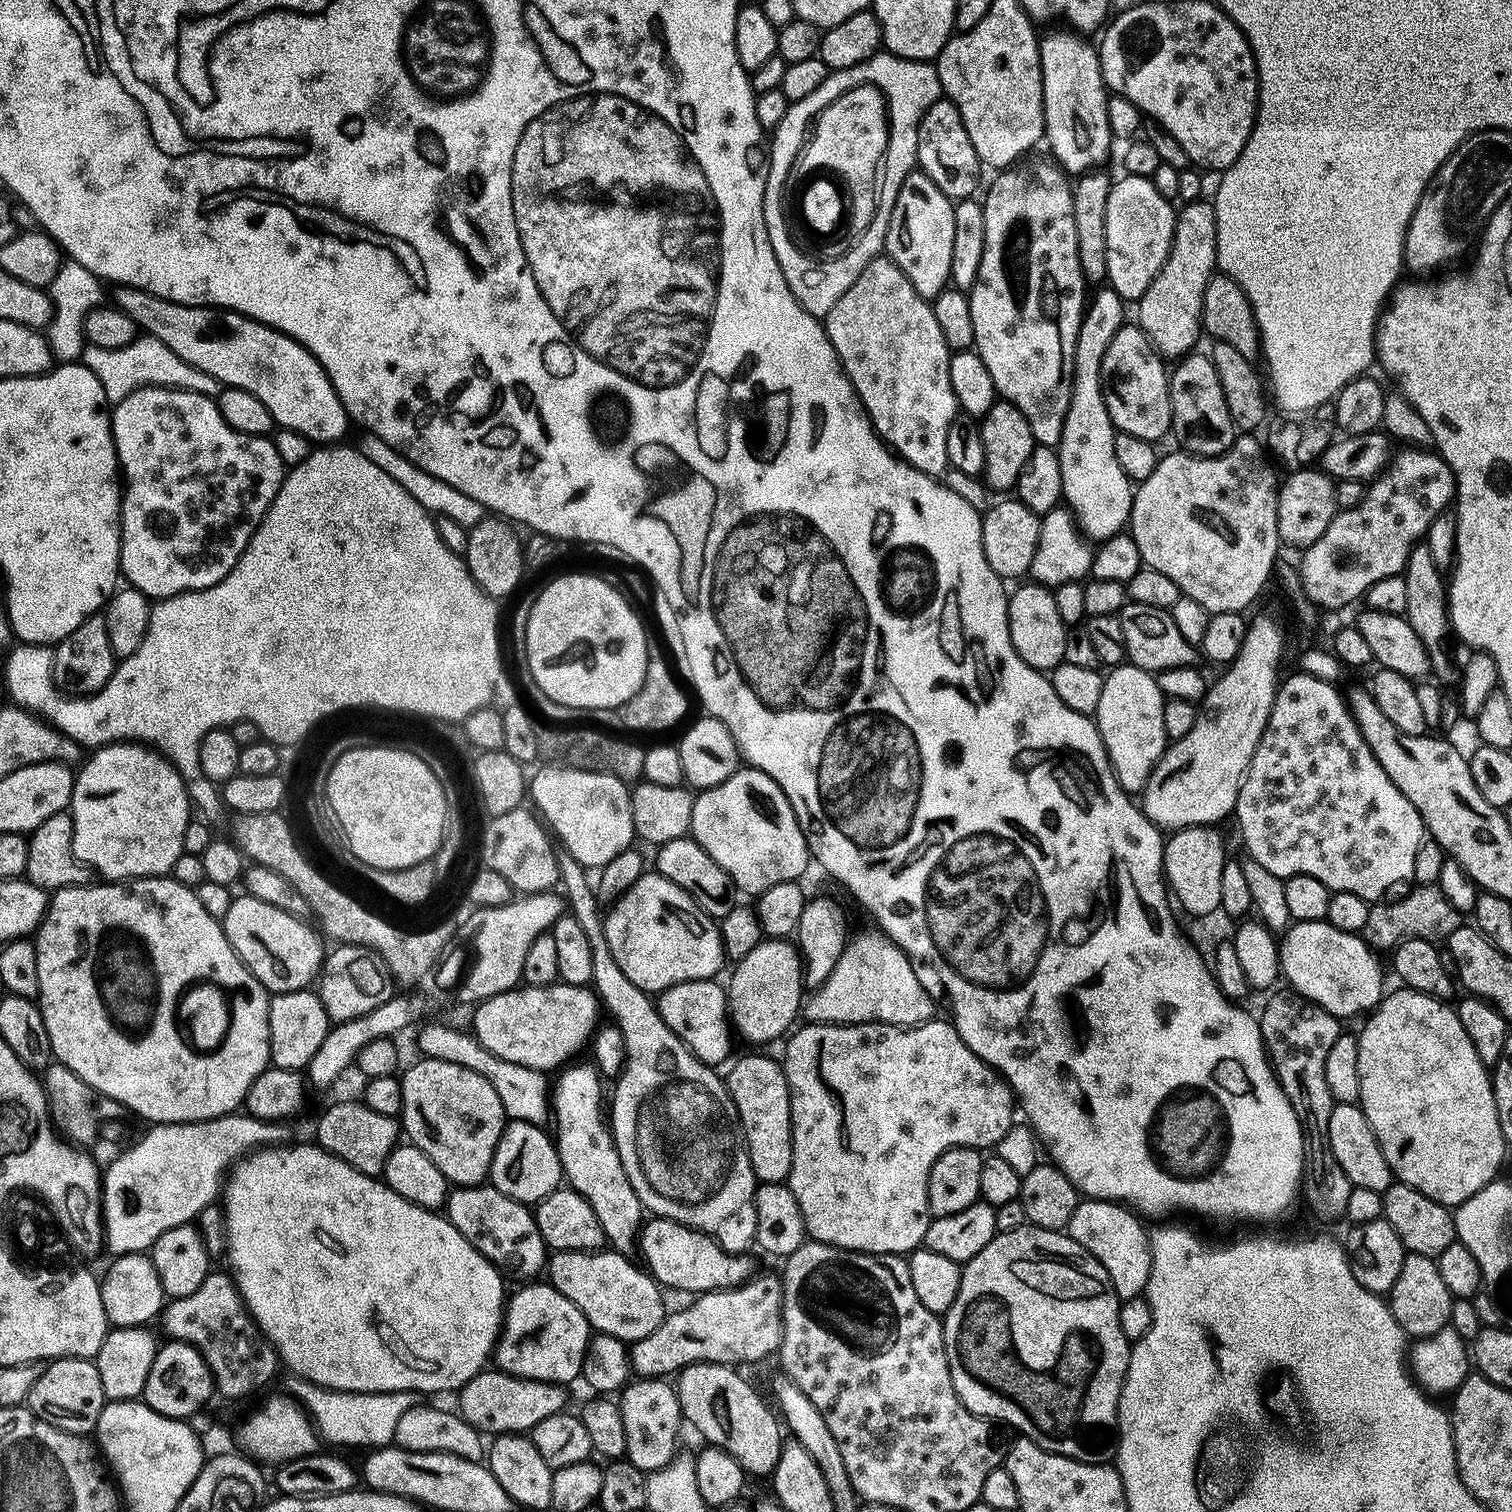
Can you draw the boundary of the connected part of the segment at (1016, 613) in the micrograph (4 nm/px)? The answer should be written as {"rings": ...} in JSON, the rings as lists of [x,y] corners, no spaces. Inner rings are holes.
{"rings":[[[1028,582],[1025,588],[1013,591],[1008,602],[1010,638],[1014,642],[1014,650],[1018,650],[1026,666],[1045,674],[1052,674],[1059,664],[1065,663],[1066,646],[1070,642],[1060,604],[1052,596],[1055,595],[1043,585]]]}

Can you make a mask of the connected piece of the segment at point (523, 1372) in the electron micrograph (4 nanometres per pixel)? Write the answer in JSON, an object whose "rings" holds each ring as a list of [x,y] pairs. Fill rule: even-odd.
{"rings":[[[532,1282],[529,1288],[524,1288],[516,1297],[509,1299],[506,1304],[506,1311],[504,1314],[504,1327],[500,1333],[500,1338],[494,1353],[494,1364],[499,1371],[508,1372],[512,1376],[518,1378],[526,1378],[527,1380],[537,1380],[543,1384],[559,1384],[561,1386],[569,1386],[575,1380],[579,1381],[584,1374],[584,1363],[586,1362],[586,1354],[588,1347],[592,1345],[592,1337],[594,1335],[590,1322],[586,1318],[586,1314],[582,1314],[582,1310],[578,1310],[578,1306],[574,1306],[574,1302],[570,1302],[570,1298],[566,1298],[562,1294],[558,1294],[558,1290],[553,1288],[551,1283],[544,1282],[544,1284],[536,1284],[540,1282]]]}

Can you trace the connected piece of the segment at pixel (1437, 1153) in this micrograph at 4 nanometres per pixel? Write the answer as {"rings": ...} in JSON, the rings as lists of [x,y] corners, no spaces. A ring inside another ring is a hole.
{"rings":[[[1399,990],[1385,995],[1379,1008],[1367,1017],[1368,1025],[1364,1033],[1359,1033],[1360,1049],[1358,1050],[1358,1074],[1361,1076],[1361,1094],[1359,1105],[1363,1108],[1370,1126],[1376,1131],[1378,1142],[1382,1146],[1382,1154],[1386,1154],[1386,1162],[1390,1162],[1393,1177],[1399,1183],[1418,1191],[1432,1199],[1433,1202],[1443,1205],[1449,1210],[1456,1210],[1461,1204],[1474,1198],[1488,1184],[1495,1181],[1501,1174],[1500,1167],[1504,1164],[1504,1155],[1510,1149],[1510,1144],[1504,1139],[1503,1124],[1495,1110],[1484,1112],[1484,1092],[1493,1091],[1493,1073],[1478,1058],[1478,1050],[1474,1050],[1474,1042],[1470,1042],[1470,1034],[1462,1027],[1459,1011],[1451,1003],[1435,1000],[1421,992]]]}

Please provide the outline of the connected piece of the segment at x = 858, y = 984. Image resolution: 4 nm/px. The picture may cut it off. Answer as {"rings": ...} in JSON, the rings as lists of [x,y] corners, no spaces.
{"rings":[[[874,934],[855,937],[845,948],[830,978],[807,999],[802,1010],[807,1023],[920,1027],[937,1017],[938,1005],[918,981],[909,958],[887,937]]]}

